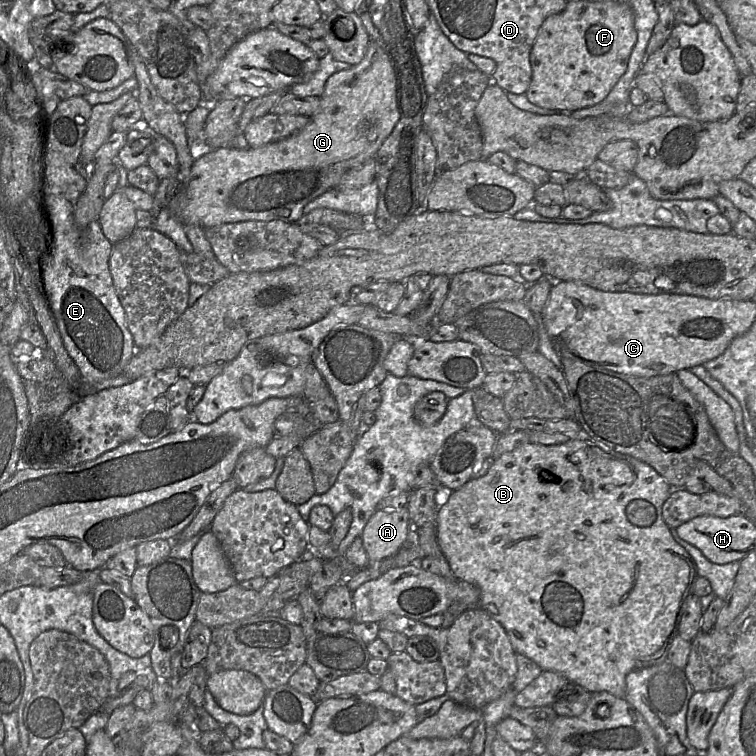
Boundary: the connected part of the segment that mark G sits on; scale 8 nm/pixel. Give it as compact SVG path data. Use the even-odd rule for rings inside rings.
M371 40L360 63L328 78L318 110L301 131L257 148L238 149L226 146L210 150L194 160L190 178L183 191L176 192L167 208L183 227L185 224L195 224L208 228L249 220L298 223L303 219L303 209L308 203L336 188L340 178L348 170L360 167L376 157L399 117L395 70L382 46Z

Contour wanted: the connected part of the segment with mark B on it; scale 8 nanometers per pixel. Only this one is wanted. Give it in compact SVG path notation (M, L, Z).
M585 437L556 445L528 442L495 460L484 476L472 478L461 488L442 497L436 519L437 540L456 579L479 588L478 607L502 625L516 654L533 660L542 671L561 674L570 683L590 693L606 691L626 698L628 673L667 660L668 649L678 635L679 622L698 576L692 557L674 540L662 516L662 506L673 489L648 464L632 456L604 449Z

